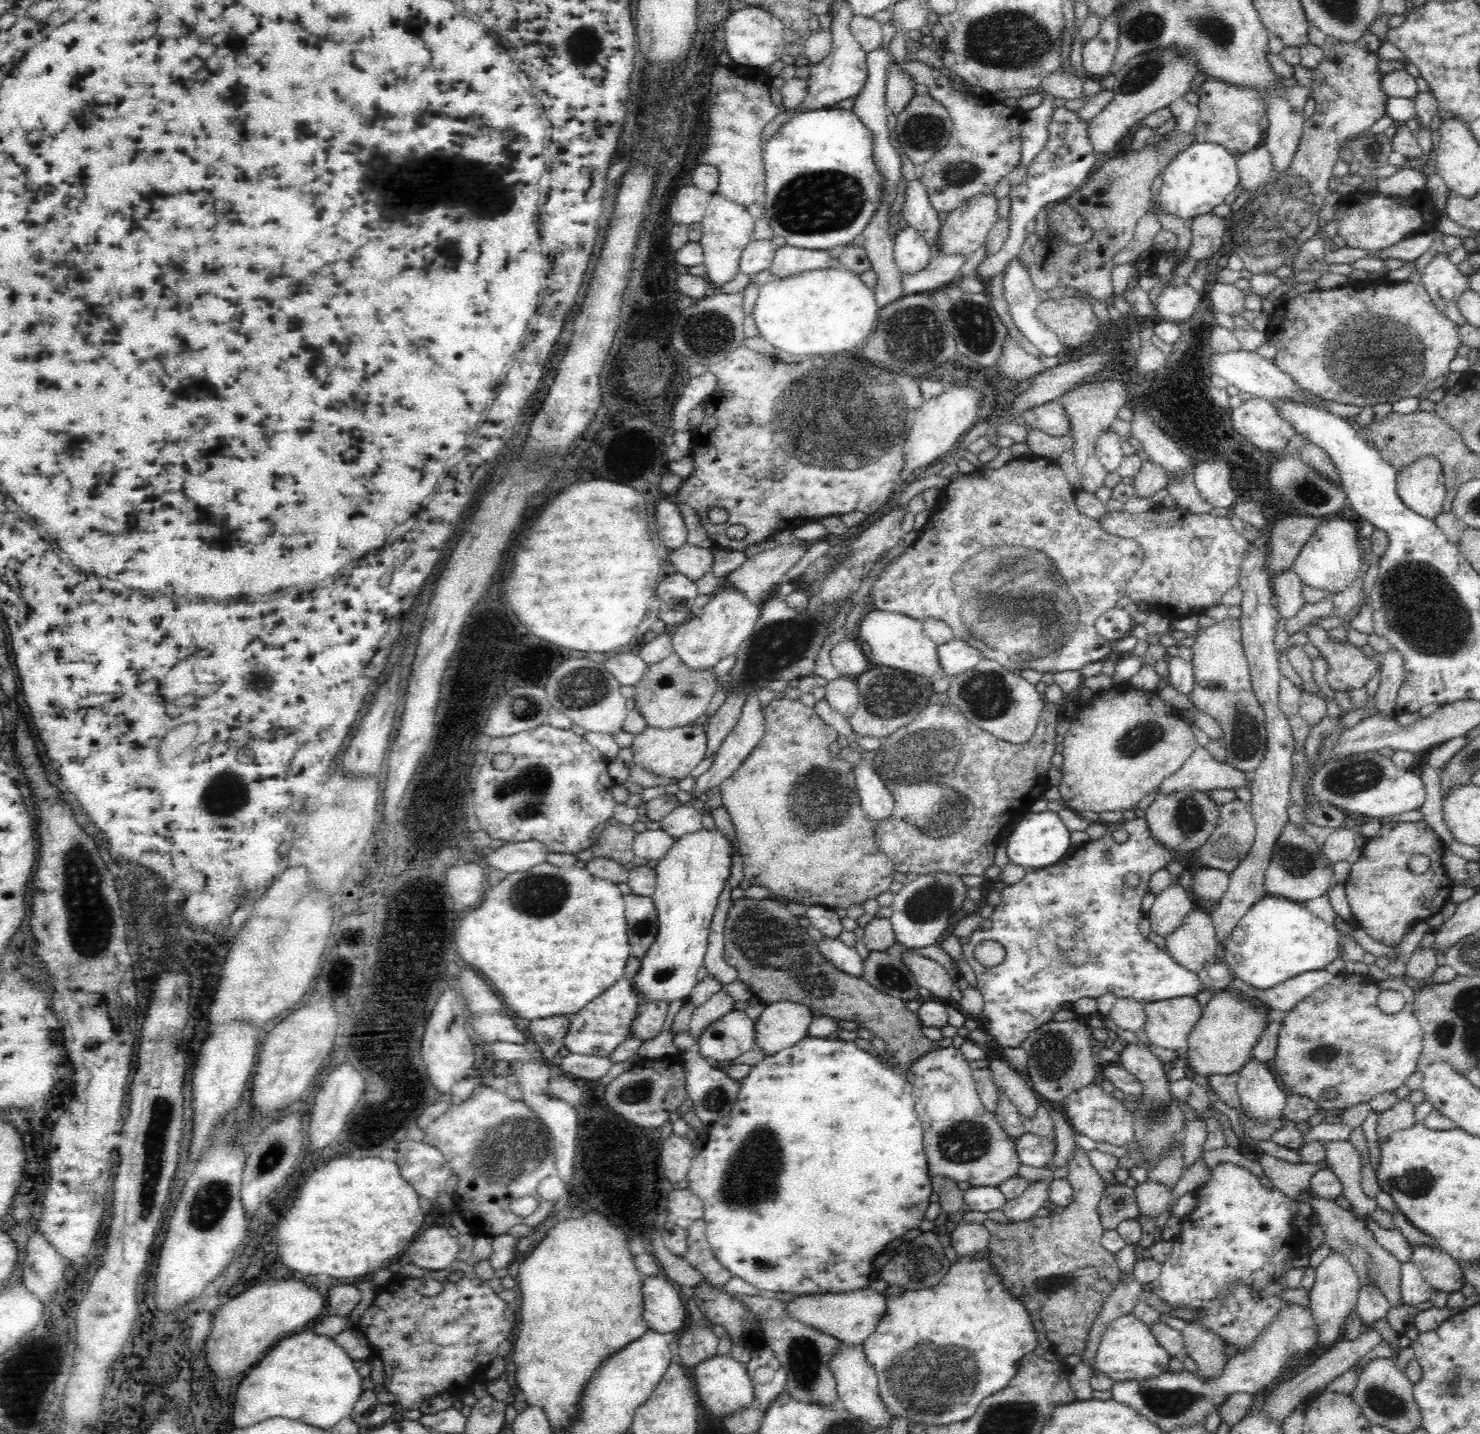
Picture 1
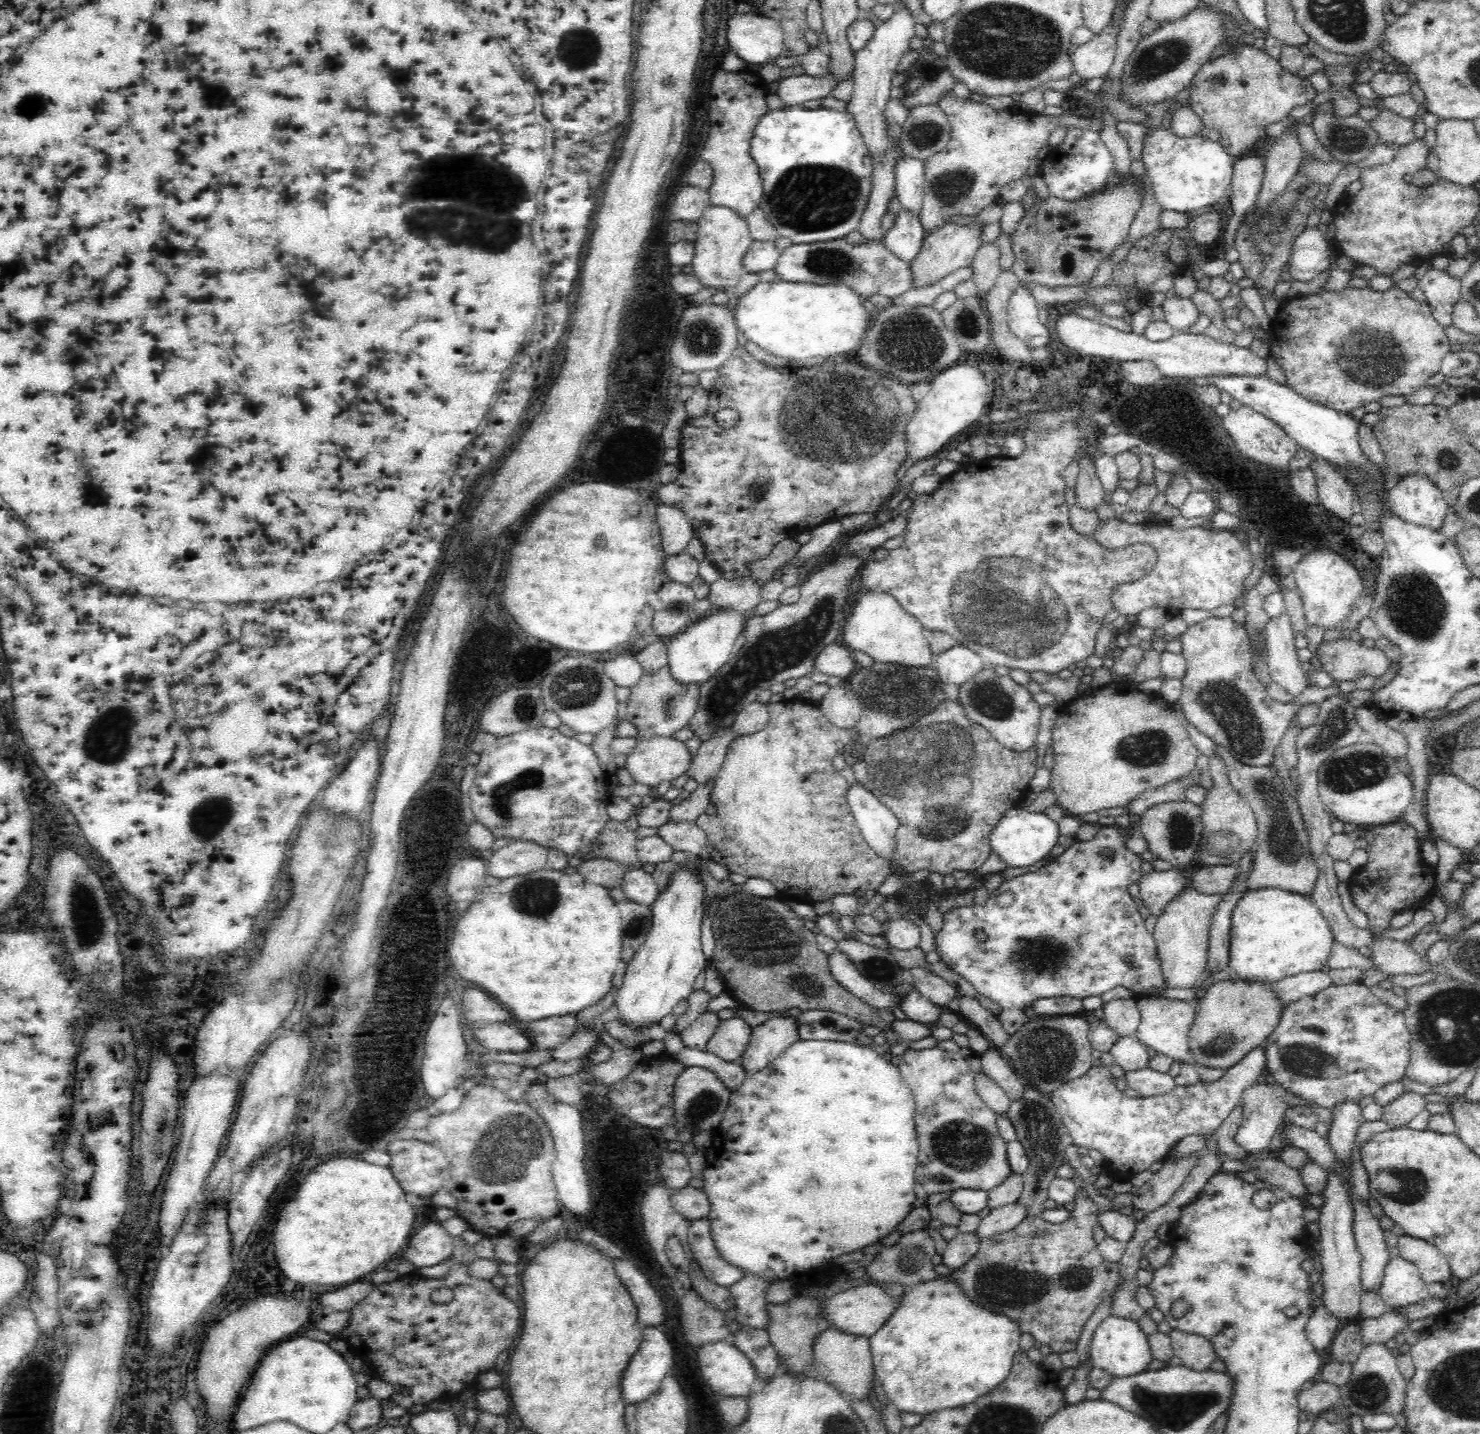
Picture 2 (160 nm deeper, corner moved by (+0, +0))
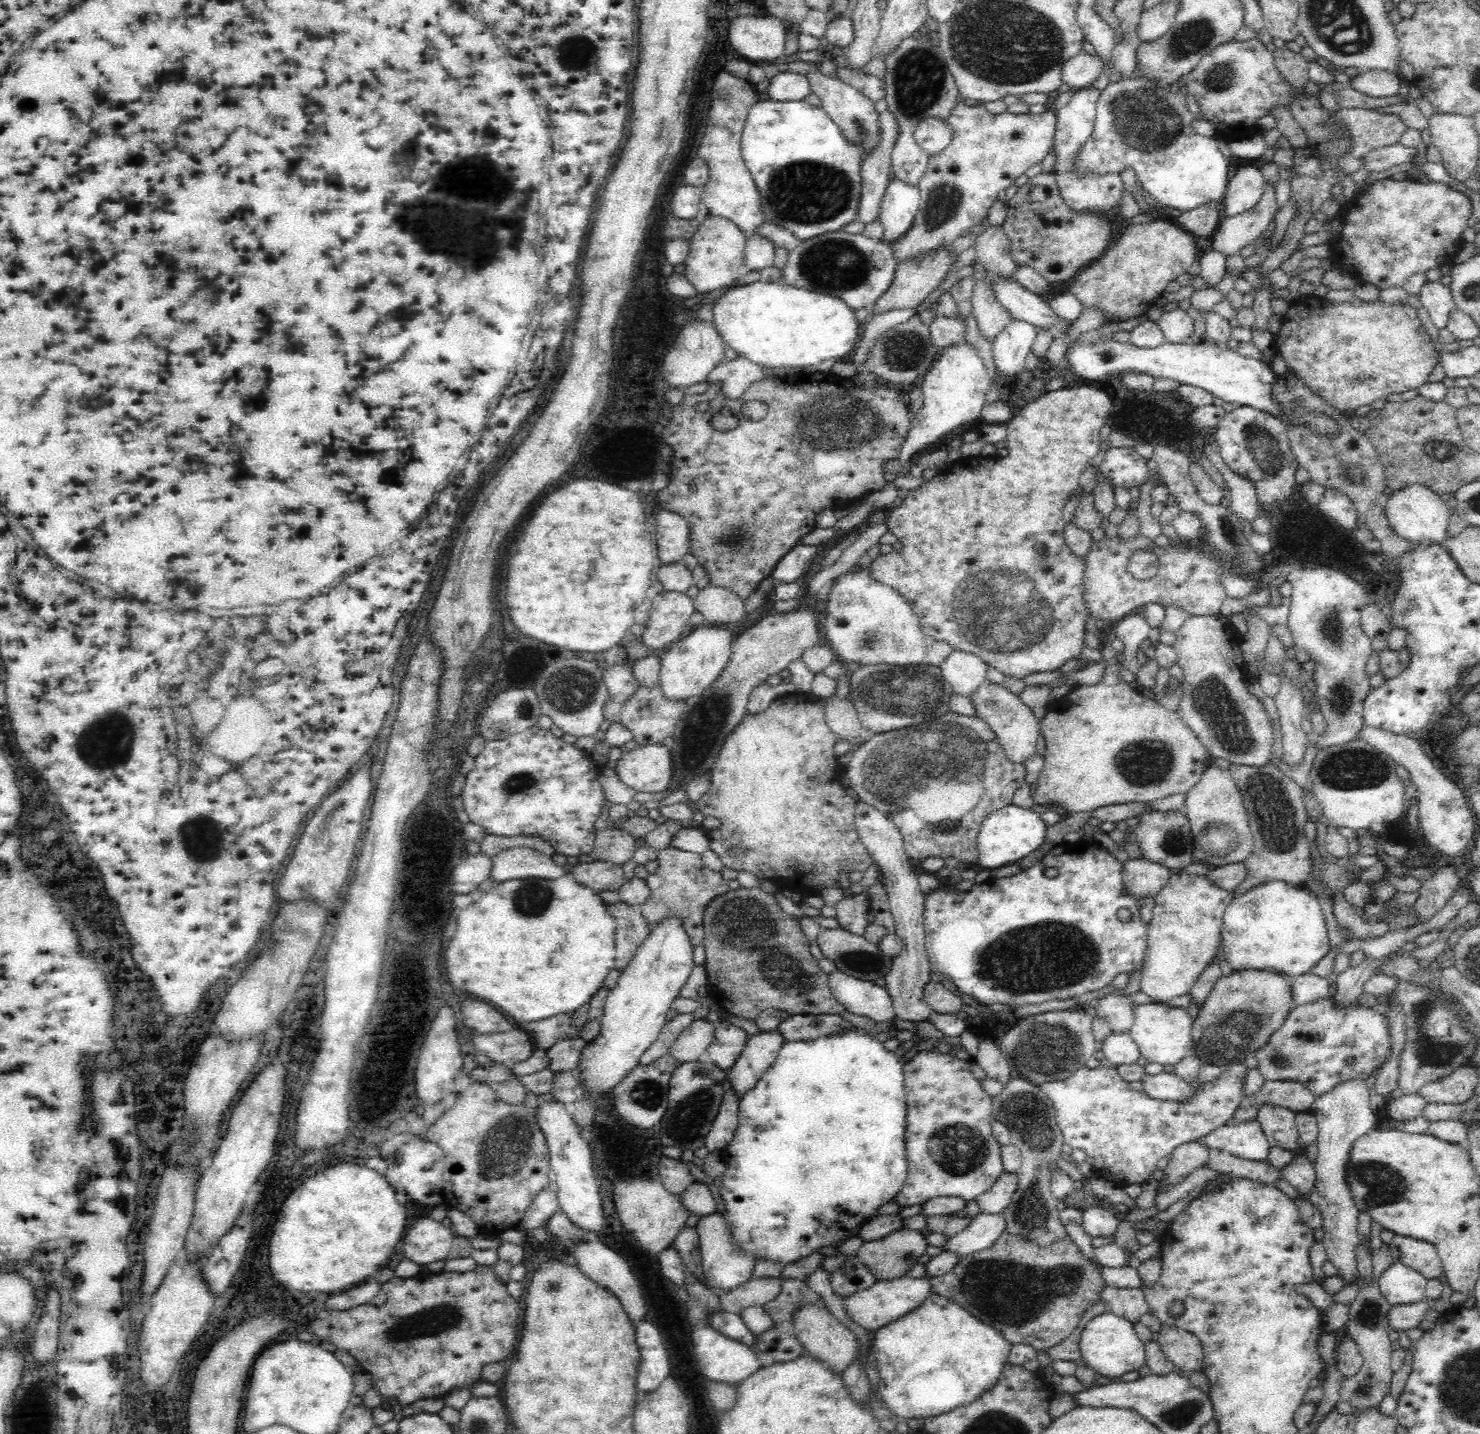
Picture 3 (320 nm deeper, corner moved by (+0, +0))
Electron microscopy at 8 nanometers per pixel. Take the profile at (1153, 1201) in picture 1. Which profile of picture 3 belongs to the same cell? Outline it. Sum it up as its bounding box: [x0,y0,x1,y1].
[1159,1140,1209,1188]

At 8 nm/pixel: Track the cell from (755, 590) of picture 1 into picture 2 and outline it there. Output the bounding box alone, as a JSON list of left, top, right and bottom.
[706,575,762,613]

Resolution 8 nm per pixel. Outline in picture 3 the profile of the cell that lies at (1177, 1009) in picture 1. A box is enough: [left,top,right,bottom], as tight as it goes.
[1128,1002,1193,1066]

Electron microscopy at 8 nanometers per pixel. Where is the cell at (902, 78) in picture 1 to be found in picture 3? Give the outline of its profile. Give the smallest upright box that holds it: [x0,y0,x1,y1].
[855,110,898,225]

